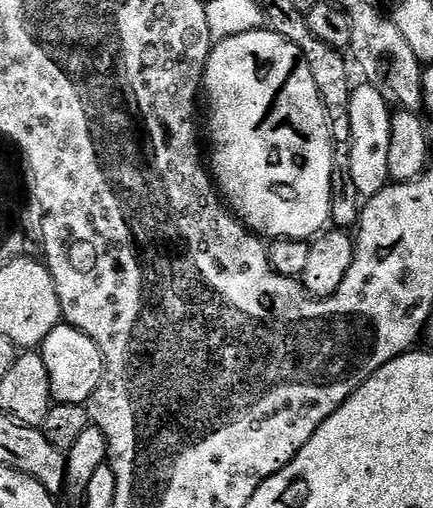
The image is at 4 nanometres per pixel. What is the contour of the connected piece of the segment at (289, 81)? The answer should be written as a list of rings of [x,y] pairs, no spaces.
[[[263,28],[244,32],[240,36],[232,36],[223,42],[214,42],[204,79],[204,110],[206,126],[210,129],[210,150],[208,146],[208,169],[214,179],[214,184],[222,195],[227,207],[235,218],[247,230],[261,236],[266,240],[291,238],[297,242],[313,240],[331,225],[330,205],[332,204],[332,140],[328,132],[328,120],[324,112],[324,104],[320,100],[320,93],[316,90],[315,81],[312,80],[311,69],[301,54],[299,48],[278,35],[274,30]]]

